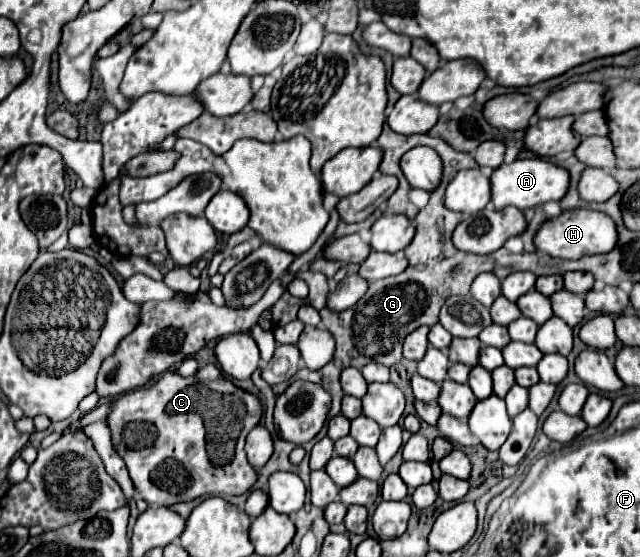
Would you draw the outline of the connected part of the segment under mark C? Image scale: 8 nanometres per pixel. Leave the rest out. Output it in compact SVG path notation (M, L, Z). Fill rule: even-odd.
M209 364L189 378L165 372L155 384L119 396L113 400L107 422L115 450L125 460L129 476L145 502L171 506L205 494L223 496L251 490L257 474L247 462L243 446L249 430L259 424L261 414L261 404L253 394L237 388L217 366ZM181 478L183 488L175 486Z

